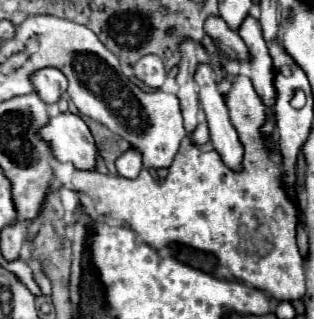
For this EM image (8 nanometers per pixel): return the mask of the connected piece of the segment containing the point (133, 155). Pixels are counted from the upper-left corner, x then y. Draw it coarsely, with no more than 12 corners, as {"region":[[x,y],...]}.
{"region":[[129,149],[117,159],[117,173],[135,179],[143,169],[139,151]]}

